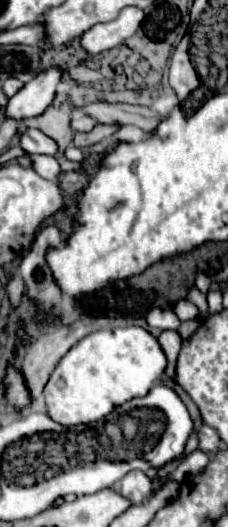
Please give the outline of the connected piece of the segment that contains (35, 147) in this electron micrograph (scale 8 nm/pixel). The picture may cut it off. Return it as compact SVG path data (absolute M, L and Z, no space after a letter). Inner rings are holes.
M25 129L19 137L19 147L29 155L35 155L35 153L55 155L57 153L57 143L53 143L53 139L49 139L45 133L37 129Z

